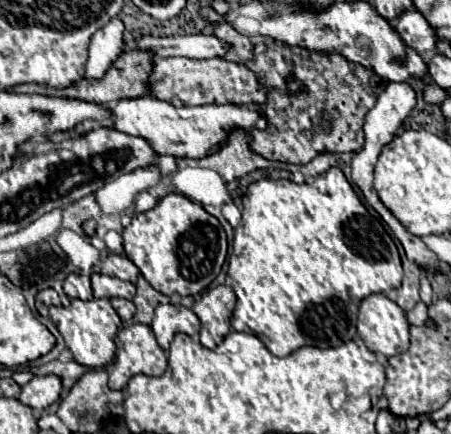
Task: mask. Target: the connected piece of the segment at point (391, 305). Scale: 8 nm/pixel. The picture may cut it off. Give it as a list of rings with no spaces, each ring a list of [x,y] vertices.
[[[376,293],[360,303],[358,335],[372,353],[386,357],[404,353],[410,345],[410,325],[404,311],[386,295]]]

